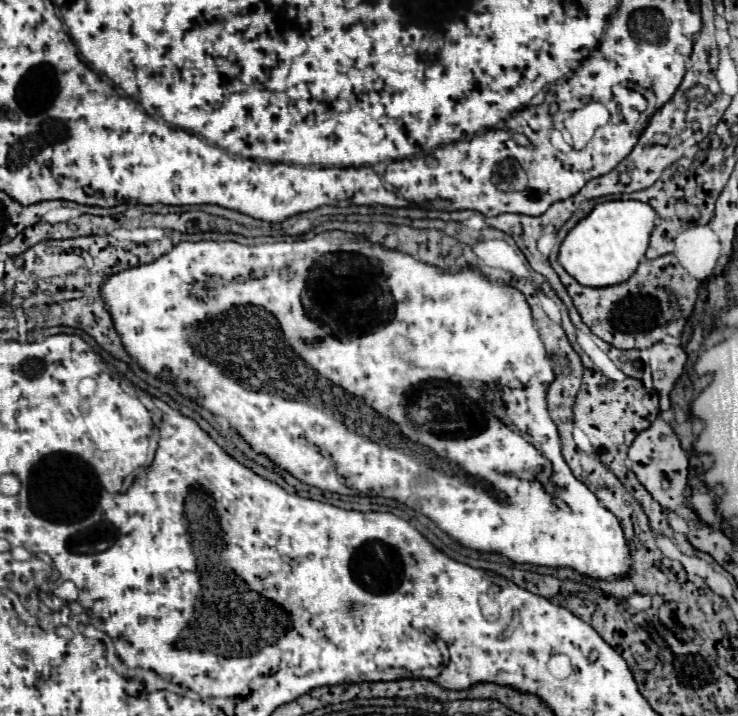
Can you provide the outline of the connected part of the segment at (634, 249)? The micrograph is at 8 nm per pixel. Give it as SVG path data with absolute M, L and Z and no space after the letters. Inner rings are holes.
M616 200L598 204L564 238L558 260L564 270L582 286L604 288L628 280L646 254L650 234L656 224L652 206L636 200Z

